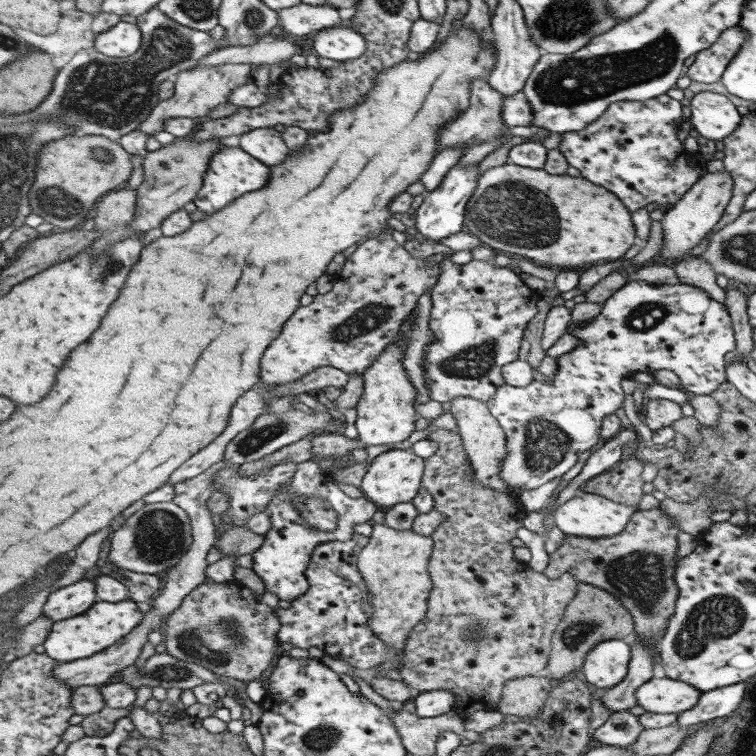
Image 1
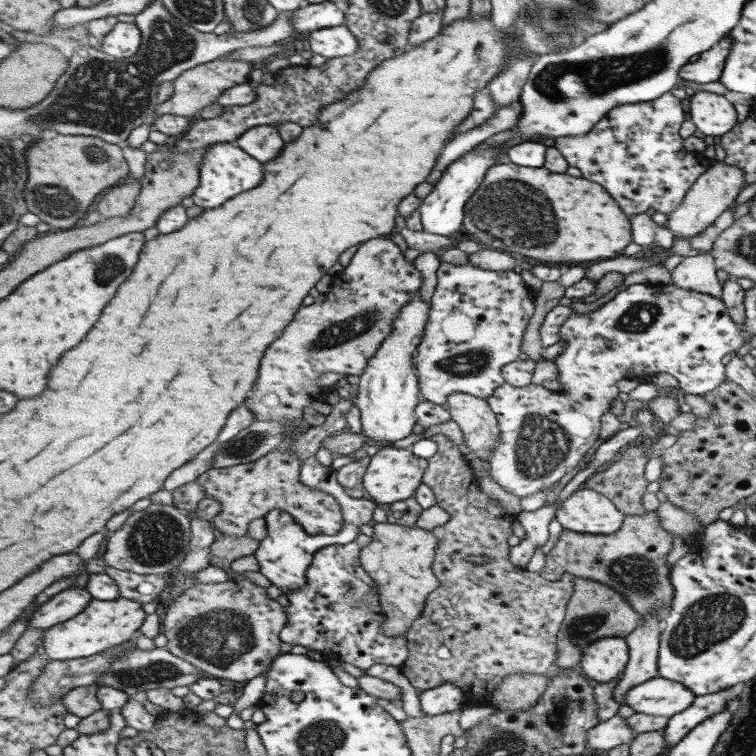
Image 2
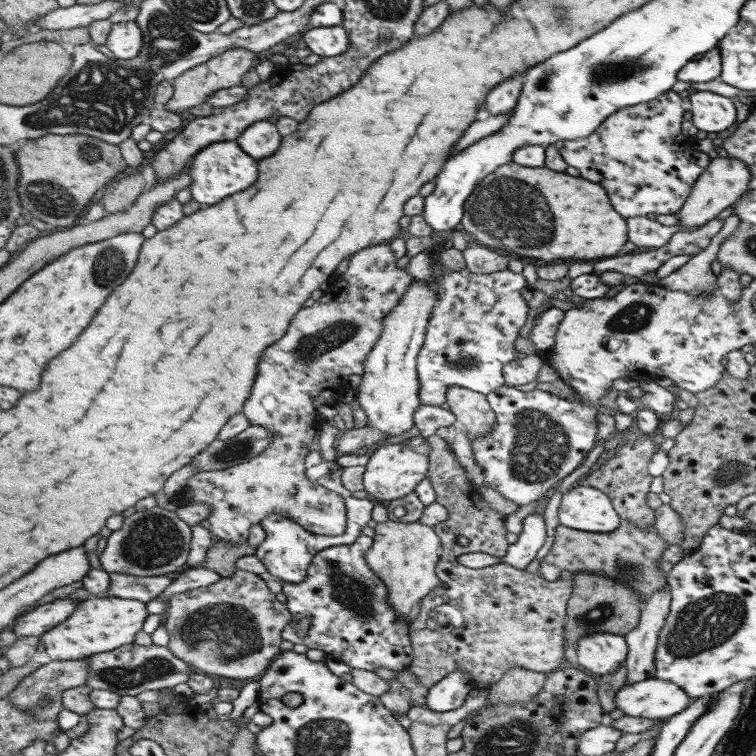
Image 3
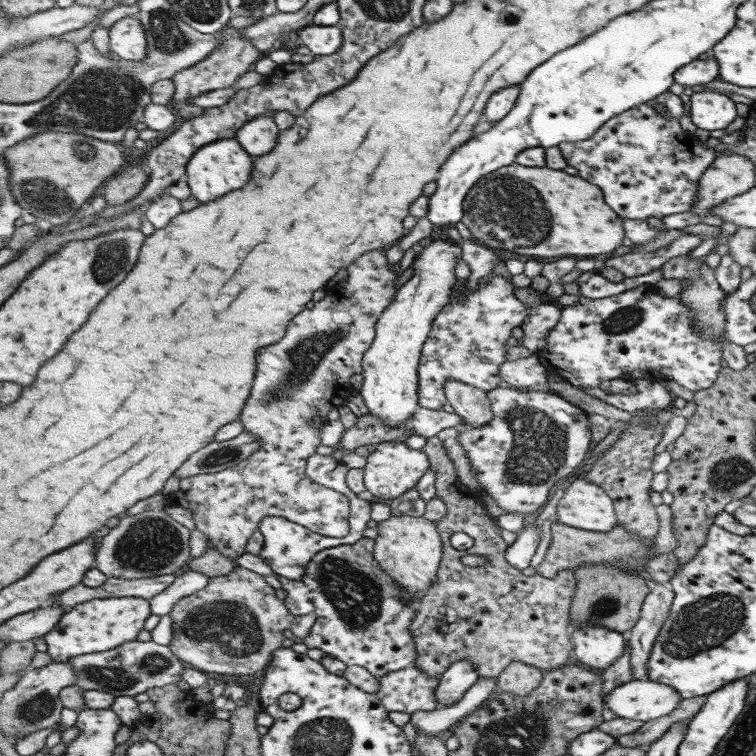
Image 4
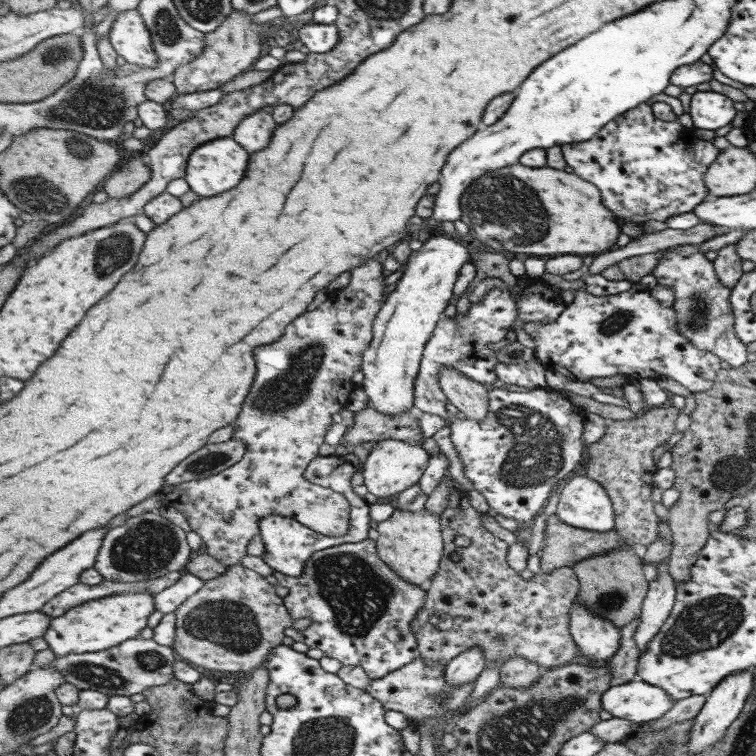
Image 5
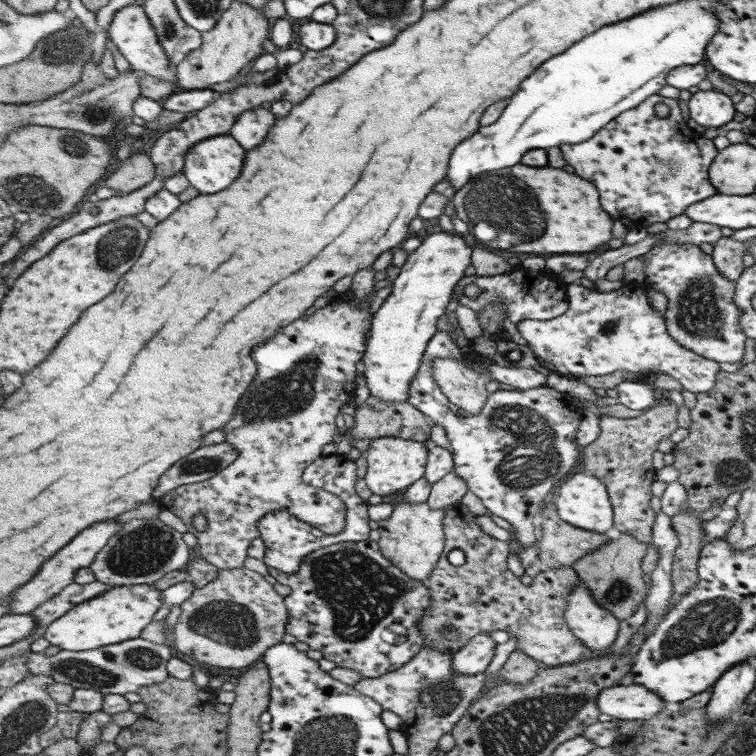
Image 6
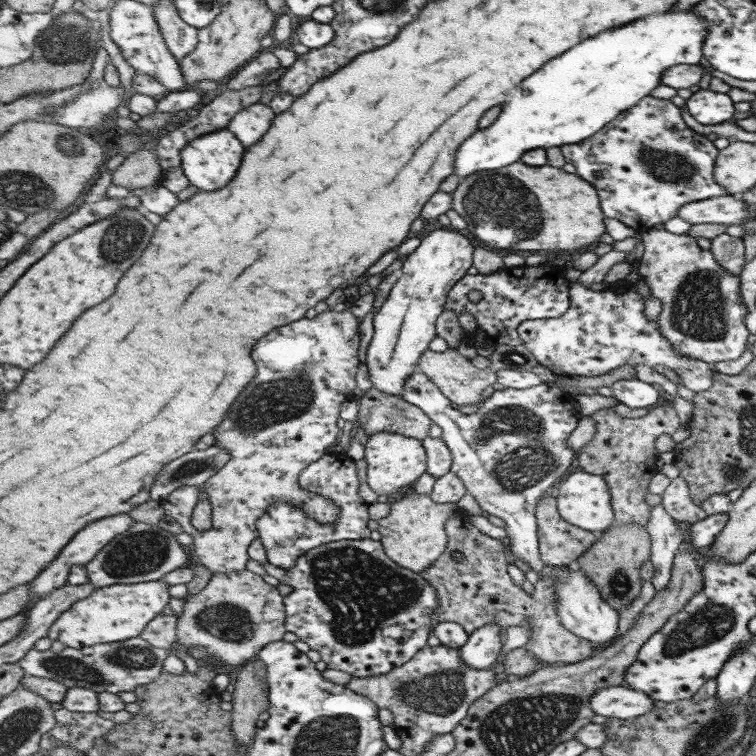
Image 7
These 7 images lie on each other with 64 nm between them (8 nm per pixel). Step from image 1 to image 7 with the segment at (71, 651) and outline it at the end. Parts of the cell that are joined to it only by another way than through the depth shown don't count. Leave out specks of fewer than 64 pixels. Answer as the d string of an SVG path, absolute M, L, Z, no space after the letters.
M165 578L151 582L99 587L89 598L79 600L67 612L63 612L49 629L48 638L51 641L59 640L69 648L85 648L141 637L146 626L169 604L169 589L171 586L165 582Z

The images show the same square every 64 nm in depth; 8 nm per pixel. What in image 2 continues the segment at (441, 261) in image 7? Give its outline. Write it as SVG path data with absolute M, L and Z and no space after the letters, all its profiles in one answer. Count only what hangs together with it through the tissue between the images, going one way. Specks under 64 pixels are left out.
M417 294L397 317L394 334L381 345L360 377L356 406L361 411L362 432L375 442L387 441L398 445L413 439L413 430L417 426L416 409L423 401L414 358L429 320L429 308L430 304Z

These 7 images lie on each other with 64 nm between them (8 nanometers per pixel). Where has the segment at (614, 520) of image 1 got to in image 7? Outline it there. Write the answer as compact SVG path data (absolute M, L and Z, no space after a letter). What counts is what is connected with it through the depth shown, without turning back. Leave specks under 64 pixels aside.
M587 471L571 473L557 488L558 509L567 522L585 530L602 534L615 524L614 500L610 483L603 475L591 474Z

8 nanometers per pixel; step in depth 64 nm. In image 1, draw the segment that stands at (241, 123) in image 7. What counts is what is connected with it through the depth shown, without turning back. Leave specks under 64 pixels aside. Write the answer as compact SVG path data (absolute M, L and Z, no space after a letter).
M260 128L240 135L239 146L267 166L279 166L290 156L289 145L282 132L275 128Z

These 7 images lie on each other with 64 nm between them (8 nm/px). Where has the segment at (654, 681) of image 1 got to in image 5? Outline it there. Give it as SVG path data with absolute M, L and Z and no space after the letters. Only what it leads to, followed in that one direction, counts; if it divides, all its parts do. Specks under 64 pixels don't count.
M631 680L606 690L603 709L613 717L647 723L663 716L674 704L667 691L641 680Z

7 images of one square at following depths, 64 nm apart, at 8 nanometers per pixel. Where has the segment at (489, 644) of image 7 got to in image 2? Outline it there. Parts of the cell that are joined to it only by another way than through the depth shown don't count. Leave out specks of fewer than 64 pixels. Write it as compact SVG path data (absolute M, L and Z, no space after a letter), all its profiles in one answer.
M445 682L429 691L422 691L418 698L425 714L437 716L465 708L467 694L459 688L459 684Z

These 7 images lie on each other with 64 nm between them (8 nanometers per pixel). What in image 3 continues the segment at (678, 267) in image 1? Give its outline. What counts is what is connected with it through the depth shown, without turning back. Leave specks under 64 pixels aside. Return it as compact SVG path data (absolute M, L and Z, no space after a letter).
M735 213L727 216L719 228L719 232L711 238L711 242L697 254L689 258L683 266L679 266L659 284L666 290L677 290L687 293L713 293L718 291L716 276L711 272L711 263L717 256L723 237L735 230L739 219Z

